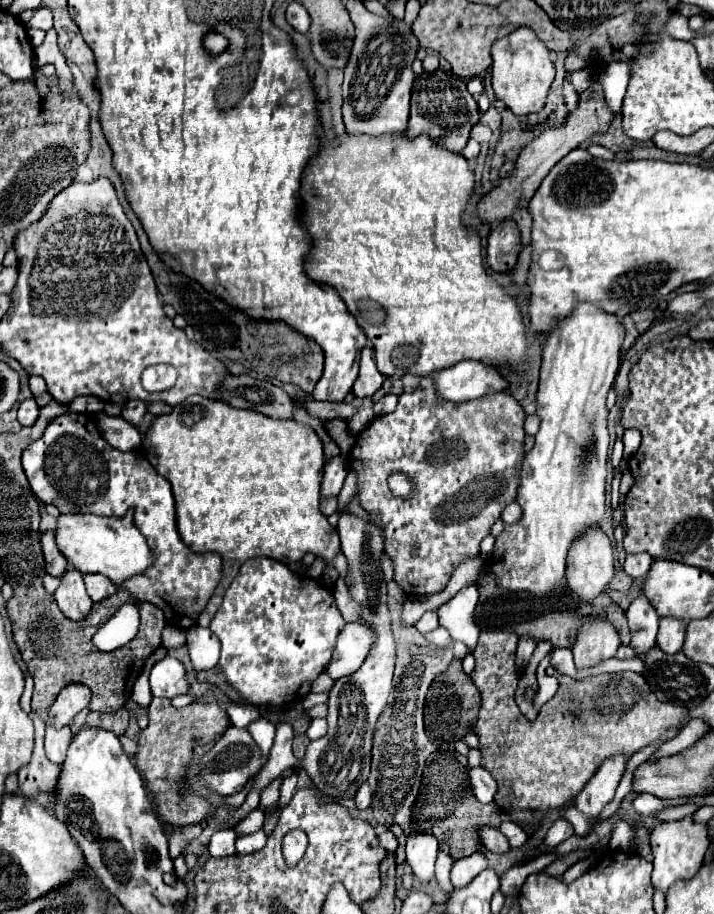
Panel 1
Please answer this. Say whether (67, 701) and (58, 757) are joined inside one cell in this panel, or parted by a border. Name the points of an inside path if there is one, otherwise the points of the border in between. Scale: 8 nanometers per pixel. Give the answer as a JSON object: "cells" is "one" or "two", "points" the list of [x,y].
{"cells":"two","points":[[48,710],[50,724],[55,729],[62,729],[63,727],[69,726]]}

